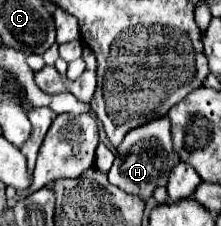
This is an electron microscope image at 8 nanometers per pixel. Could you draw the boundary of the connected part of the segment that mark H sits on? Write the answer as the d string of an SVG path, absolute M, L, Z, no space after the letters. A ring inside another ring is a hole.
M155 119L143 127L137 127L129 131L123 139L123 143L117 147L117 155L113 161L113 167L109 169L109 183L117 185L129 195L137 195L143 201L153 195L157 187L165 187L171 169L177 165L177 157L173 151L171 131L169 131L169 119Z

